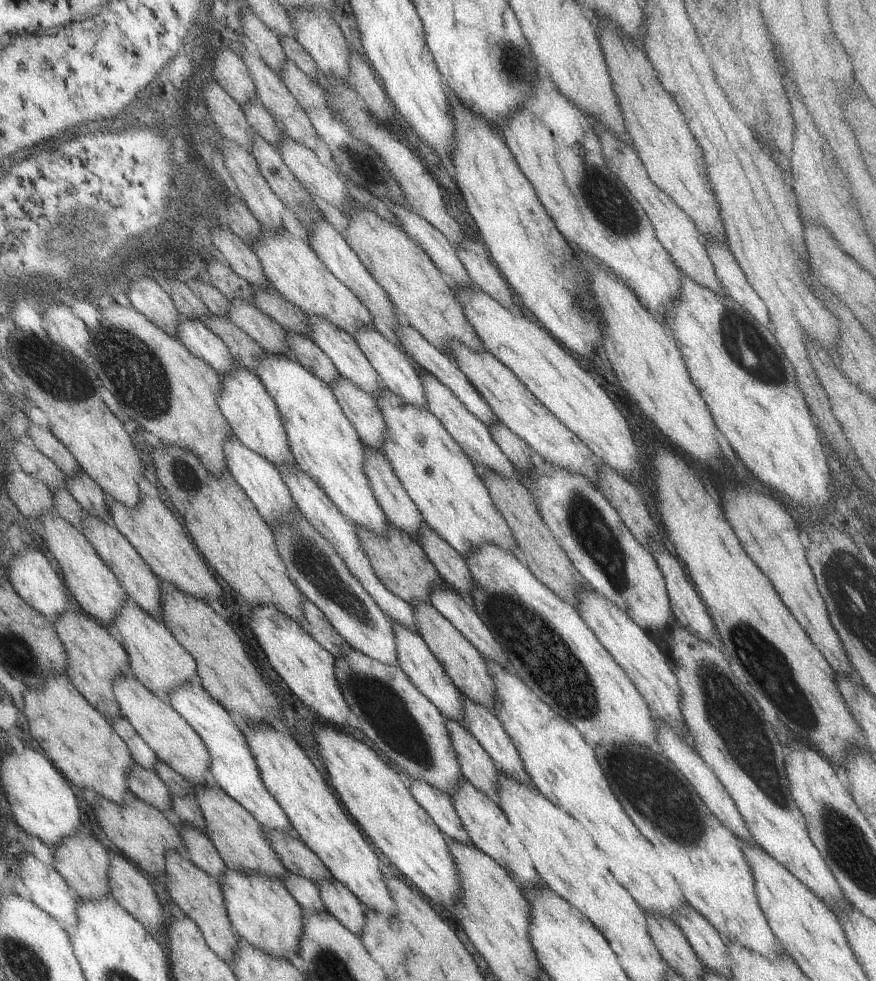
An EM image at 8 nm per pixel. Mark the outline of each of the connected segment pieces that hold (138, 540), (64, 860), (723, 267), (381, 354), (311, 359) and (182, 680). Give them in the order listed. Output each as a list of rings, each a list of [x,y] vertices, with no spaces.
[[[147,494],[142,495],[142,500],[136,504],[136,508],[128,508],[116,502],[110,496],[105,496],[108,505],[110,523],[132,544],[136,553],[147,563],[152,573],[164,584],[170,584],[174,590],[180,590],[186,596],[192,596],[196,600],[204,600],[206,604],[225,600],[222,588],[216,584],[214,576],[206,568],[206,562],[198,554],[195,545],[188,540],[184,526],[178,522],[178,518],[167,508],[160,499],[154,499]]]
[[[82,830],[74,832],[70,838],[62,840],[60,846],[51,850],[54,858],[54,869],[62,876],[68,887],[80,900],[96,900],[110,896],[110,856],[109,852],[98,841],[83,834]]]
[[[708,241],[706,250],[723,286],[724,294],[730,295],[746,312],[766,326],[769,320],[767,306],[748,284],[744,271],[727,247],[727,243]]]
[[[362,328],[353,336],[354,341],[360,350],[364,352],[364,356],[368,358],[368,362],[372,364],[372,368],[376,370],[376,374],[382,380],[386,390],[400,396],[400,399],[406,404],[416,406],[420,410],[428,410],[426,406],[426,396],[424,396],[424,386],[416,369],[408,362],[408,358],[404,356],[402,350],[396,348],[392,342],[388,342],[380,332],[373,328]]]
[[[287,332],[286,342],[296,356],[295,361],[332,388],[339,373],[319,347],[308,336],[298,336],[296,332]]]
[[[126,599],[124,606],[120,606],[112,631],[128,654],[130,674],[154,694],[165,692],[170,696],[175,688],[190,682],[197,673],[197,666],[192,655],[180,646],[163,622],[152,617],[129,599]]]

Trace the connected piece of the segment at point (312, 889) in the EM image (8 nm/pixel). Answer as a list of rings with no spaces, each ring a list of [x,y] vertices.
[[[288,871],[288,876],[284,876],[283,884],[296,900],[296,903],[302,908],[302,913],[307,915],[326,912],[320,890],[318,890],[318,886],[314,882]]]

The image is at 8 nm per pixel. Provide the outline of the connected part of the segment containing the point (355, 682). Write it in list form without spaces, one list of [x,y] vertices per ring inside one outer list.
[[[352,649],[348,656],[335,658],[334,674],[348,708],[360,722],[362,732],[380,746],[382,754],[400,766],[408,778],[454,796],[463,775],[446,720],[430,700],[412,686],[400,668],[385,665]]]

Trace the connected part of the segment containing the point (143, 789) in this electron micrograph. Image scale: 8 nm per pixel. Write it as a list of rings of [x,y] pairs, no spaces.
[[[136,763],[132,764],[132,768],[128,770],[126,786],[138,800],[154,806],[162,813],[168,812],[172,808],[172,796],[170,796],[168,786],[156,775],[154,770],[146,770]]]

